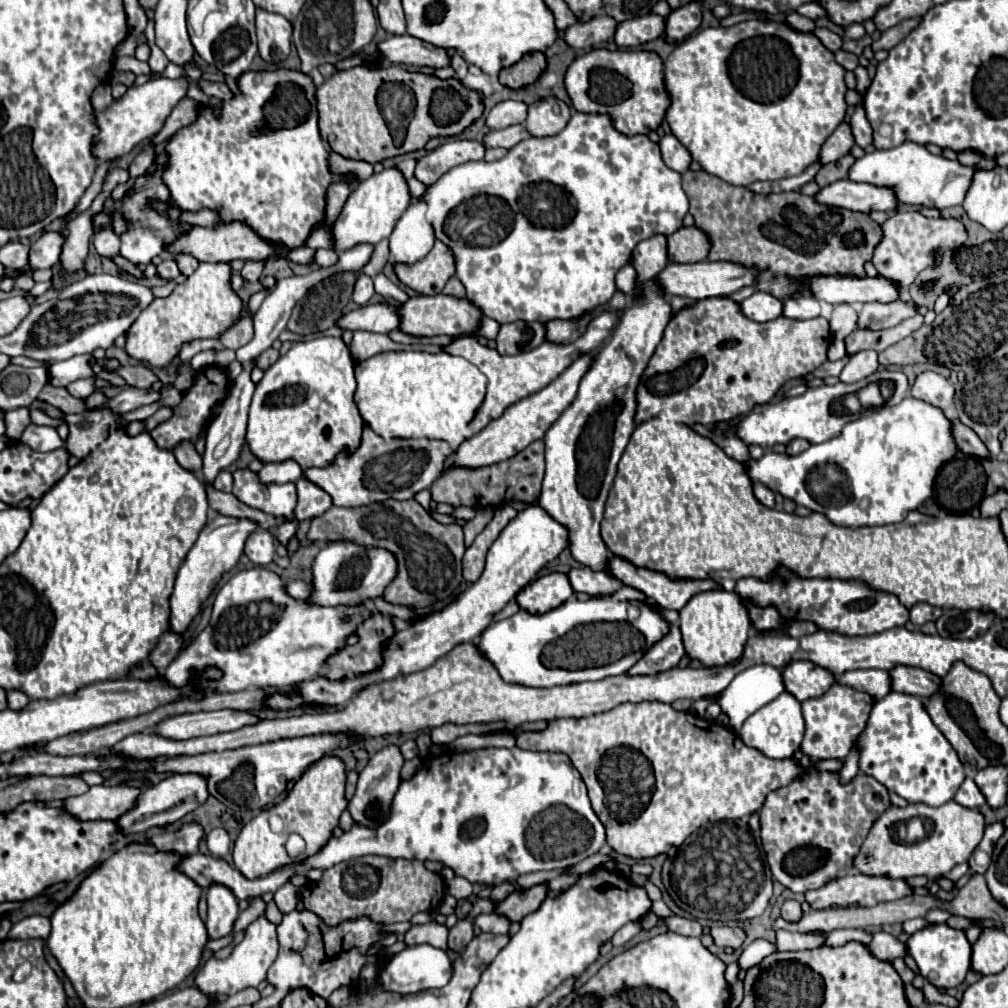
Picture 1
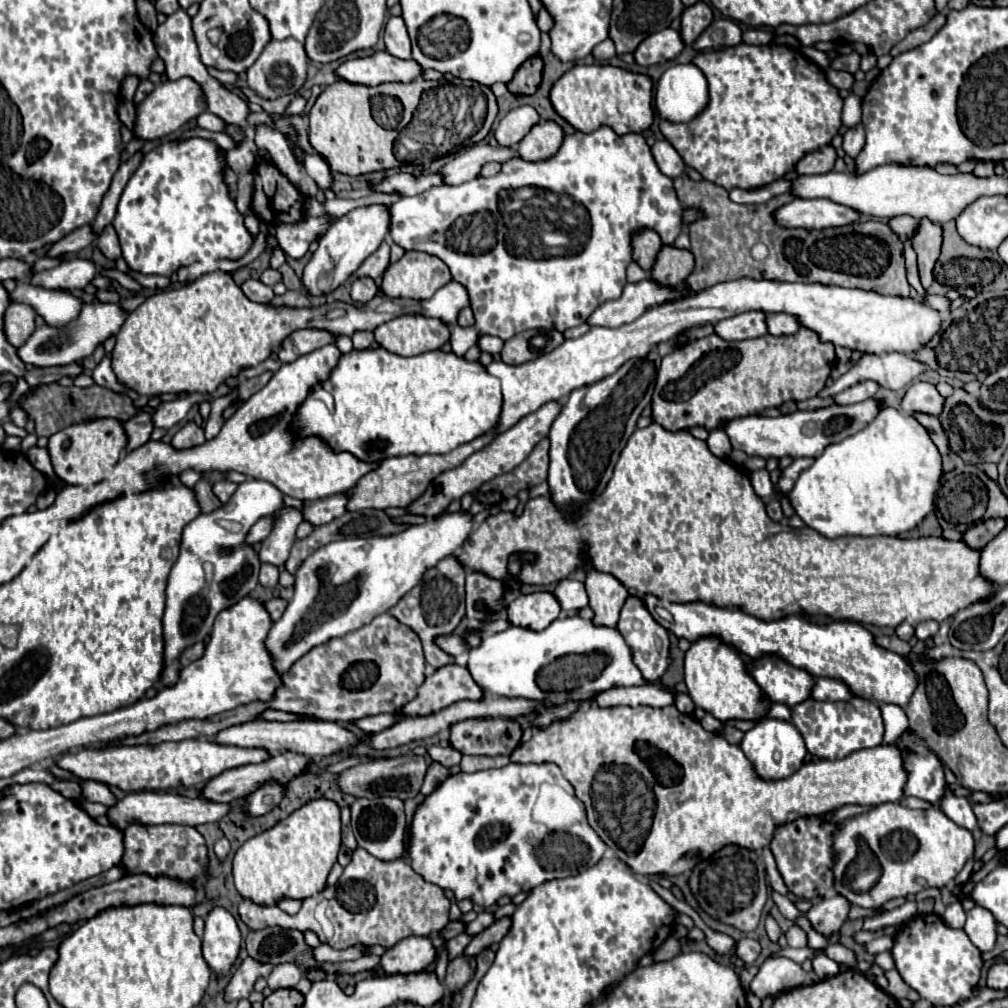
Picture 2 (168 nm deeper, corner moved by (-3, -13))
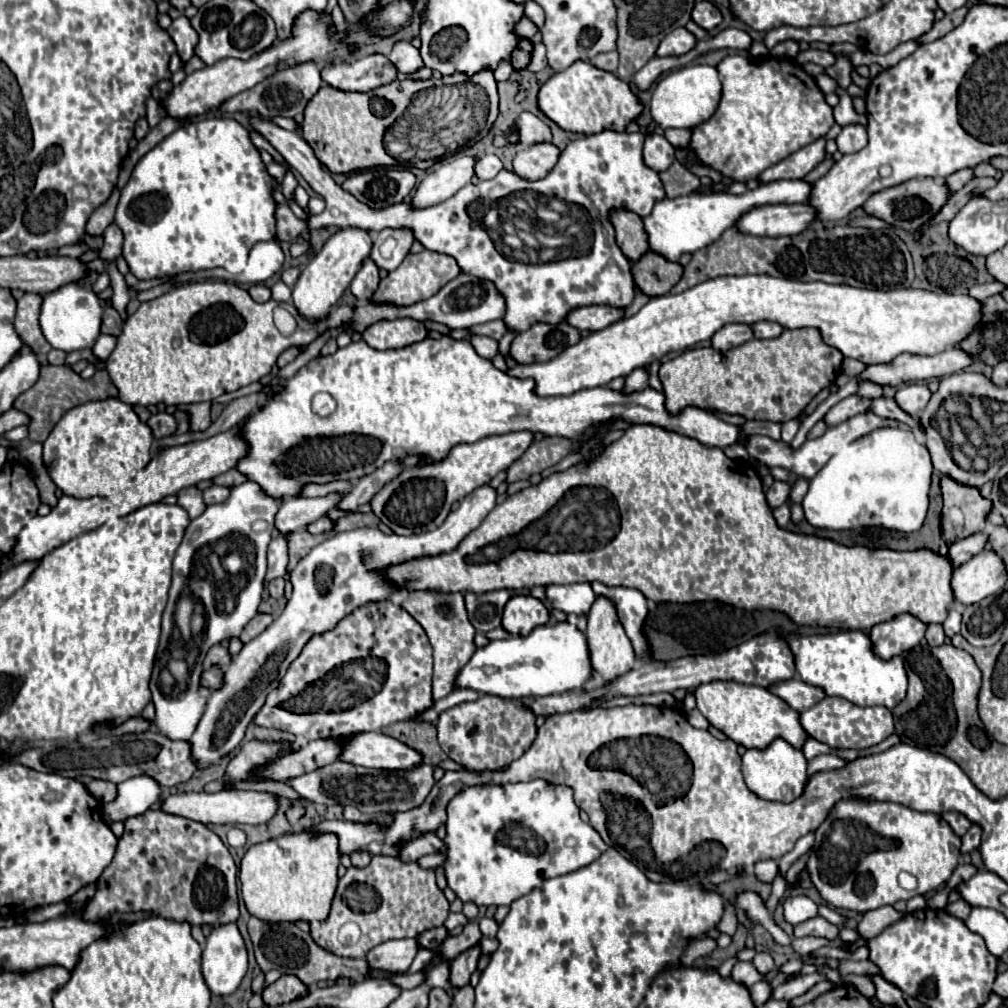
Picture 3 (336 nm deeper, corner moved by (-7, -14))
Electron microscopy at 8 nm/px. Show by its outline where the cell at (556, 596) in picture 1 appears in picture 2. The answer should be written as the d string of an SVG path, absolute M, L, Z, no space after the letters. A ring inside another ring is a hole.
M535 592L527 596L517 596L509 602L507 614L513 626L543 630L547 628L561 612L559 600L551 592Z

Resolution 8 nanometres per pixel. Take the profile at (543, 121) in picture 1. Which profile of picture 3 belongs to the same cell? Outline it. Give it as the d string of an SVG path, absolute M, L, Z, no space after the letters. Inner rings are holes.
M537 143L515 155L513 171L521 179L539 181L555 167L557 159L559 159L559 149L553 143Z

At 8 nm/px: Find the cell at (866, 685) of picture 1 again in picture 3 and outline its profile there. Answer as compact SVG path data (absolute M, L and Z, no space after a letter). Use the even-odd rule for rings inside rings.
M789 679L789 681L769 685L767 691L777 695L779 699L783 699L795 711L805 711L825 697L823 689L811 687L809 683L803 683L803 681L797 681L797 679Z

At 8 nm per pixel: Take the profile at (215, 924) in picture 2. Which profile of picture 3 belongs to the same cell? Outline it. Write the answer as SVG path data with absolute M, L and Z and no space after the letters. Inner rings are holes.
M229 923L211 931L203 951L201 973L213 995L225 997L239 989L247 973L247 949L237 925Z

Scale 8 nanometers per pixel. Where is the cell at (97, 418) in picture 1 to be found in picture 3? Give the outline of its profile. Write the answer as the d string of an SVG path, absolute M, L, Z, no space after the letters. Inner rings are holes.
M157 413L153 415L147 425L153 429L153 435L155 439L161 439L161 437L167 437L167 435L173 435L177 431L177 421L173 415L169 413Z

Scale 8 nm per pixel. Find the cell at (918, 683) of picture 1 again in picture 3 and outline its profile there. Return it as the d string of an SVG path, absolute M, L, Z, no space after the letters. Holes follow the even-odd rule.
M839 631L829 635L787 635L799 665L799 675L805 683L821 687L829 697L843 697L855 705L883 705L893 709L907 693L907 675L901 657L881 661L871 651L869 635L863 631Z

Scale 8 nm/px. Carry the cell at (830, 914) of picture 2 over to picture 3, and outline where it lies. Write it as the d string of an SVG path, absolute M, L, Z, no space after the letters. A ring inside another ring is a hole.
M815 917L809 921L803 921L799 925L793 927L793 937L827 937L827 939L837 939L839 929L835 925L831 925L829 921L825 921L823 917Z

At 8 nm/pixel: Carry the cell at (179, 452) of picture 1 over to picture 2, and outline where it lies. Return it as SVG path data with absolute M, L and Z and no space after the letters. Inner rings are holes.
M187 424L173 436L171 444L175 450L187 450L187 448L195 448L195 446L205 444L205 436L203 436L203 430L199 426Z

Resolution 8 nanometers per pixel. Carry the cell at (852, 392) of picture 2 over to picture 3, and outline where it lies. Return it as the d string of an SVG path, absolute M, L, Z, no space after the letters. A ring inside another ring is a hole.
M851 395L843 401L839 401L837 405L833 405L827 415L823 417L823 421L827 423L827 427L835 427L843 421L847 421L849 417L857 415L857 413L865 413L869 409L871 401L869 399L863 399L863 397L857 397L857 395Z

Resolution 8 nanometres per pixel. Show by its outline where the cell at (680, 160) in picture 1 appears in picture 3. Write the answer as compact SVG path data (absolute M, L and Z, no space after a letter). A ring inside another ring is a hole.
M651 133L645 137L643 161L647 167L659 173L659 171L665 171L673 163L673 159L675 159L675 149L663 135Z

